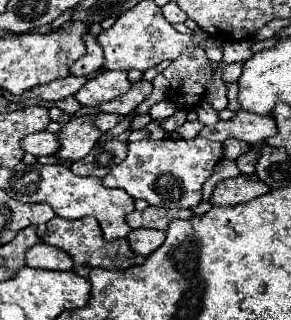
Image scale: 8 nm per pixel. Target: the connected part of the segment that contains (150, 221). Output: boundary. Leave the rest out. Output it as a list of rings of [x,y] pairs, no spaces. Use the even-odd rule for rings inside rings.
[[[147,207],[145,211],[133,211],[127,217],[127,223],[137,229],[137,227],[151,227],[165,231],[167,225],[175,219],[191,219],[193,211],[191,209],[163,209],[163,207]]]

